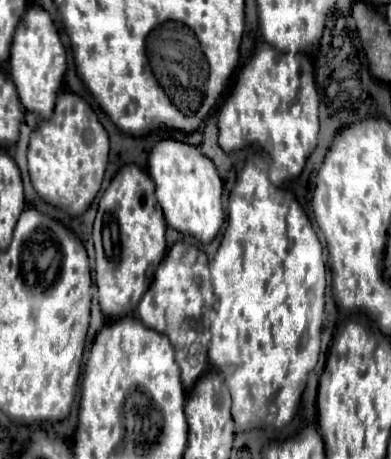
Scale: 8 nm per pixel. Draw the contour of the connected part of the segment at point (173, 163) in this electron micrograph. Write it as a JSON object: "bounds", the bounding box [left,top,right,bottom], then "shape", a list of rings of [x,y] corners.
{"bounds":[148,139,224,243],"shape":[[[176,139],[158,141],[148,155],[148,173],[156,183],[156,199],[162,205],[170,227],[192,233],[202,243],[208,243],[218,235],[224,223],[224,209],[220,201],[224,183],[216,171],[216,165],[202,155],[198,147]]]}

